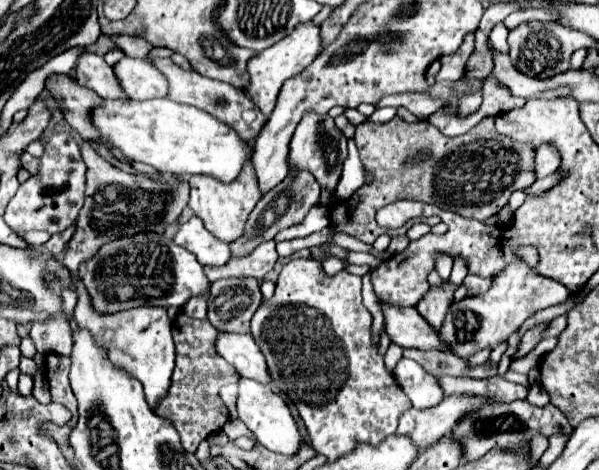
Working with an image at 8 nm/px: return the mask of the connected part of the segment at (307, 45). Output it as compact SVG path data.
M302 22L300 26L296 26L292 30L292 34L288 34L288 38L282 38L280 42L276 42L274 46L270 46L268 50L260 52L258 56L254 56L248 62L248 72L250 72L250 86L248 86L248 96L252 98L252 102L262 110L264 116L270 116L274 106L276 106L276 98L280 92L280 86L292 78L294 74L300 74L300 70L304 70L308 64L312 64L312 58L316 58L316 54L320 54L322 50L322 38L320 38L320 26L316 26L314 22Z

